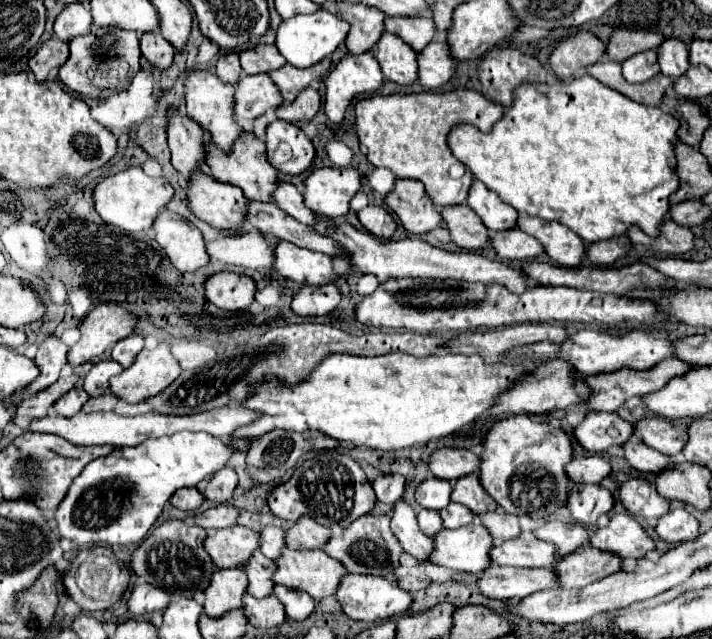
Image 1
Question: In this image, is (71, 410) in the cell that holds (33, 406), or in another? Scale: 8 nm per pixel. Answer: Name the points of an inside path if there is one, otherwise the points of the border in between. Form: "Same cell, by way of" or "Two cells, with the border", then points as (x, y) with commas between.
Two cells, with the border (52, 411), (56, 401), (59, 401), (60, 397), (63, 397), (70, 389), (73, 389), (82, 381)

